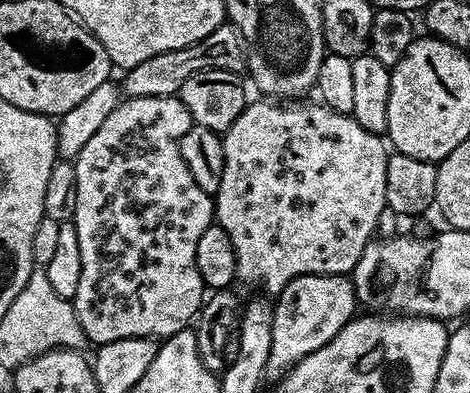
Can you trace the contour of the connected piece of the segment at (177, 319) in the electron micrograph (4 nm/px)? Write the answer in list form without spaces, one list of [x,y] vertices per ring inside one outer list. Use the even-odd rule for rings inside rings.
[[[126,98],[77,154],[77,192],[71,222],[79,241],[81,272],[79,289],[75,289],[71,302],[90,344],[124,339],[164,341],[170,335],[181,335],[201,309],[207,288],[195,265],[195,245],[199,245],[203,229],[214,226],[215,199],[195,185],[191,169],[183,161],[181,138],[194,125],[180,98]]]

